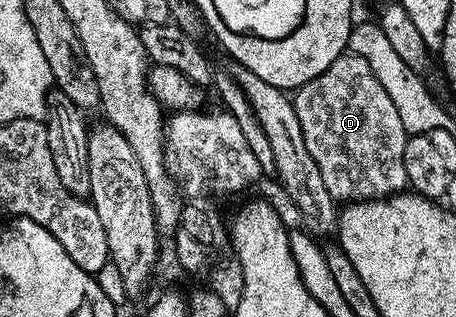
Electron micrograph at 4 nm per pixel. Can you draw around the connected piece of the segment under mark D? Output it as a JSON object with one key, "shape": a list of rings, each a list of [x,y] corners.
{"shape":[[[352,53],[340,55],[331,61],[331,65],[327,65],[323,73],[319,73],[319,77],[296,88],[292,101],[299,117],[299,129],[303,129],[303,142],[311,152],[311,157],[315,157],[319,173],[323,173],[323,185],[327,185],[327,193],[331,193],[338,204],[387,199],[409,187],[407,165],[403,165],[403,149],[407,138],[403,120],[391,97],[387,97],[387,89],[379,85],[379,77],[371,73],[371,65],[367,65],[363,57]]]}

